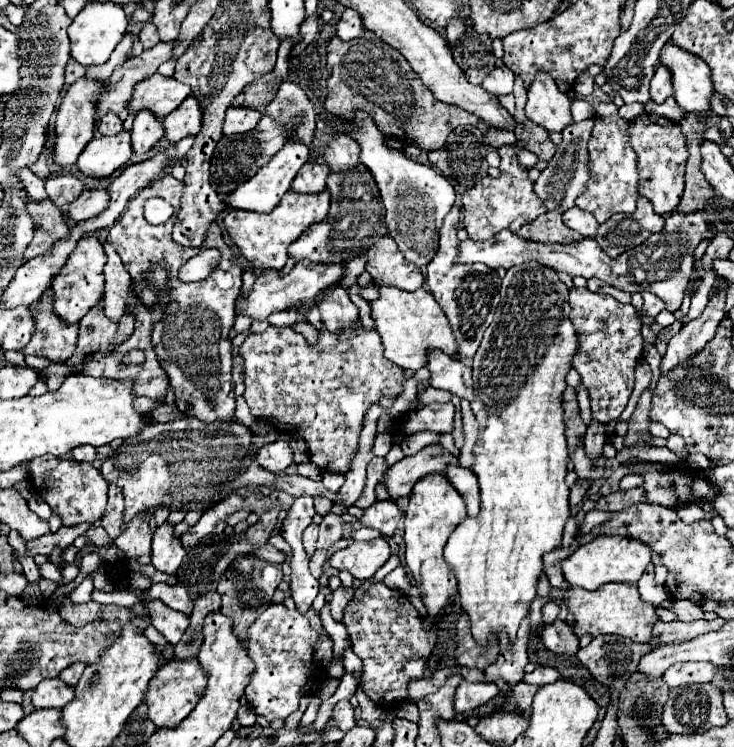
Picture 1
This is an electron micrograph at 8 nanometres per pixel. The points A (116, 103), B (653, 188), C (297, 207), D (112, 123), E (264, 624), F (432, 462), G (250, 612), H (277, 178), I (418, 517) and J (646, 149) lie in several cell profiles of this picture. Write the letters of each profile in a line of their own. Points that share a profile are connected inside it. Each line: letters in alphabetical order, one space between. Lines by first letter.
A
B J
C
D
E
F
G
H
I

